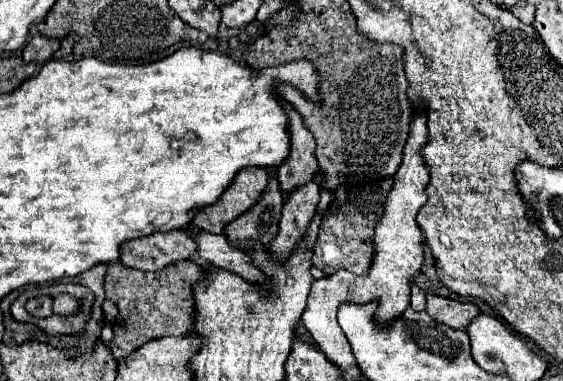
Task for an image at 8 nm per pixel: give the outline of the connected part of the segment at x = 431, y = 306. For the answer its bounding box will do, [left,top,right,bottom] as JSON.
[426,295,480,329]

